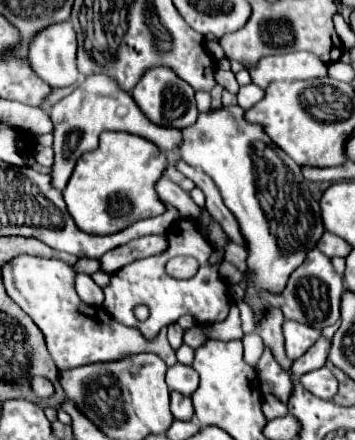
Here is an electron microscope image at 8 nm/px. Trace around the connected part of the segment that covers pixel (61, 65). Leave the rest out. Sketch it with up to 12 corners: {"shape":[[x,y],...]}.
{"shape":[[69,21],[49,25],[29,45],[29,65],[49,87],[83,75]]}

